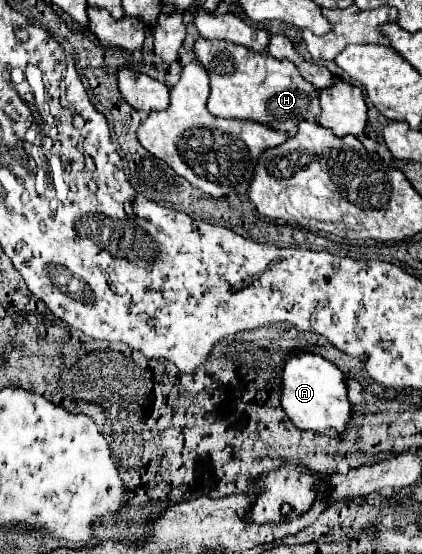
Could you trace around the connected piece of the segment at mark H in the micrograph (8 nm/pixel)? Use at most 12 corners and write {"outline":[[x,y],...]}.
{"outline":[[231,41],[195,43],[207,109],[295,137],[321,113],[297,67]]}

